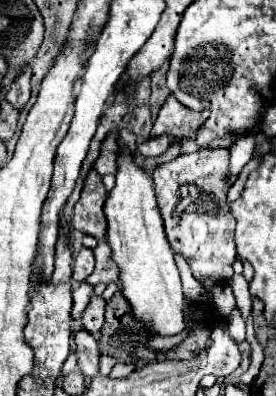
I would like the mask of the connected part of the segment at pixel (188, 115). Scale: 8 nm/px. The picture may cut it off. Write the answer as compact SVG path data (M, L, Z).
M168 96L154 122L152 136L166 134L170 138L190 138L194 132L198 132L200 126L202 126L200 112L192 112L186 106L182 106L174 96Z

